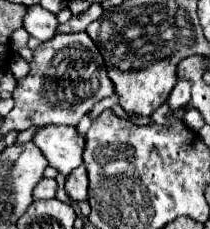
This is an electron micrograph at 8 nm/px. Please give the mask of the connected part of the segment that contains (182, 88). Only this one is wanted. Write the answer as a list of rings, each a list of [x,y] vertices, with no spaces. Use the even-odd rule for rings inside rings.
[[[179,80],[177,86],[173,88],[167,104],[171,110],[179,110],[179,108],[187,108],[189,106],[189,98],[191,98],[191,82],[187,80]]]

